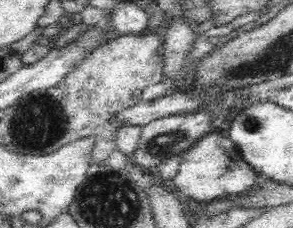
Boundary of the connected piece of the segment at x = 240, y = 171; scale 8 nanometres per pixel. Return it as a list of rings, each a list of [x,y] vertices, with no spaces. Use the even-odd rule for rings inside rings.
[[[210,132],[199,138],[182,154],[178,170],[170,180],[174,191],[197,207],[205,201],[243,195],[249,189],[258,186],[254,182],[256,176],[250,165],[242,160],[236,145],[229,138]]]

